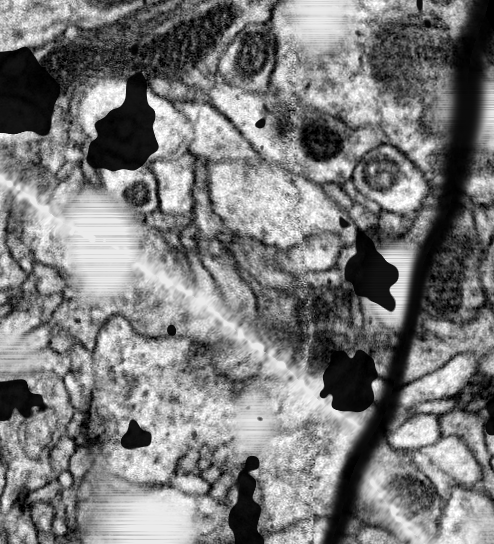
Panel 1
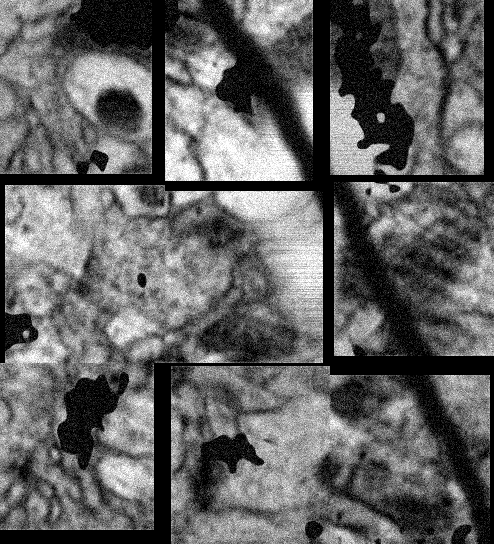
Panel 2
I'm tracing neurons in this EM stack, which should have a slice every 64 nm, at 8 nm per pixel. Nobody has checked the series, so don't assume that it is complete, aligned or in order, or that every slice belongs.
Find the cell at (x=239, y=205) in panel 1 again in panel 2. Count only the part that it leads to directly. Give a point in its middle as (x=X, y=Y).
(x=240, y=172)

